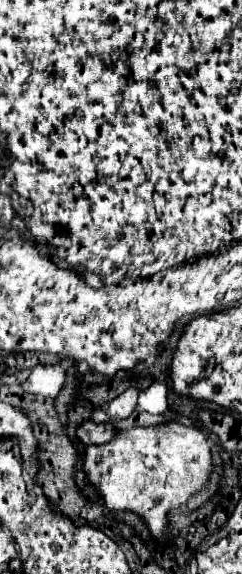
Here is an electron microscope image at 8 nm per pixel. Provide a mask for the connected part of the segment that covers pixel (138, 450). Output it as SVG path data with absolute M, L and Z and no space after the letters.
M178 422L120 430L118 436L102 446L88 446L84 470L88 480L98 488L110 510L132 510L140 514L152 536L162 544L170 542L164 534L168 512L186 502L206 482L212 468L210 444L206 434L196 426Z

